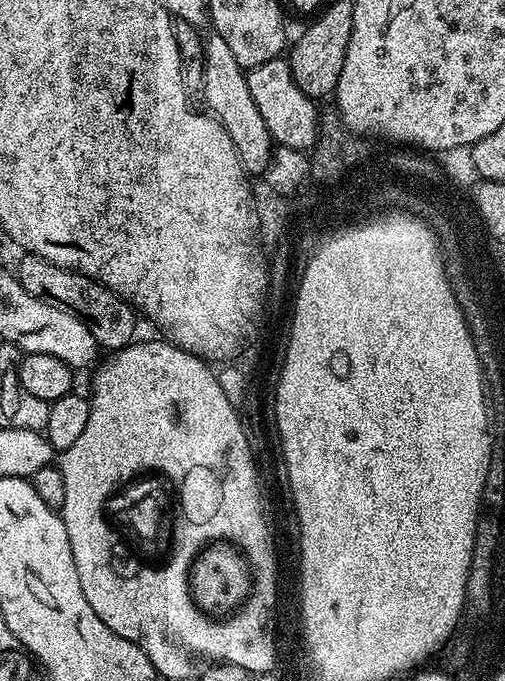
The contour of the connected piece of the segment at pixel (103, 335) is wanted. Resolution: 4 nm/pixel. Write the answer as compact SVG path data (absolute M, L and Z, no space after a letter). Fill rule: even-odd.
M24 254L21 257L20 265L15 265L14 275L26 290L26 294L34 294L34 298L49 300L67 312L73 312L86 326L86 330L90 330L101 349L124 348L137 339L137 313L117 292L110 291L104 284L99 284L97 280L83 276L80 272L71 272L69 268L52 264L41 256Z

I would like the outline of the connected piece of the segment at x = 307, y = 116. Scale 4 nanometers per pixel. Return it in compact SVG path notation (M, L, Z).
M277 58L262 62L262 66L247 69L247 74L254 106L258 106L258 114L262 114L262 122L266 122L266 130L270 130L273 141L279 147L293 148L302 153L313 149L319 133L321 113L315 102L306 98L294 82L287 59Z

